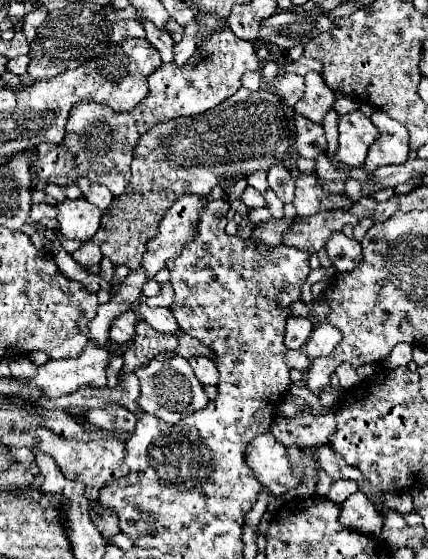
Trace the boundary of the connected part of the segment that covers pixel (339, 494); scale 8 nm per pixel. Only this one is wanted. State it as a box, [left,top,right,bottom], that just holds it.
[327,480,359,504]

